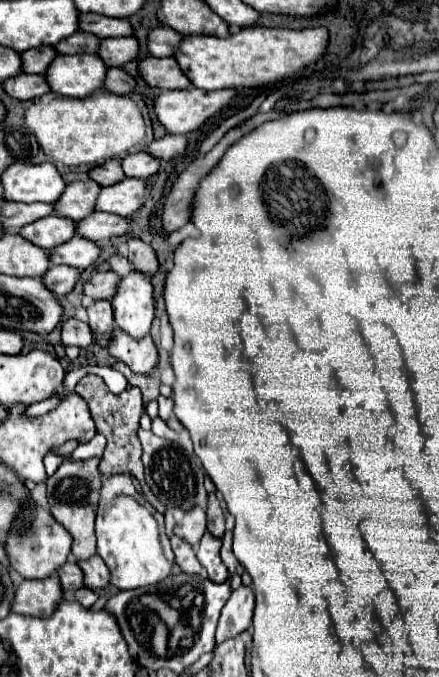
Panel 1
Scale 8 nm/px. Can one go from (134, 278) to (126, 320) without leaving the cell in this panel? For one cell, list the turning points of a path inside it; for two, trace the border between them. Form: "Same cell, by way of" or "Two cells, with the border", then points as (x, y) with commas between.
Same cell, by way of (140, 318)

